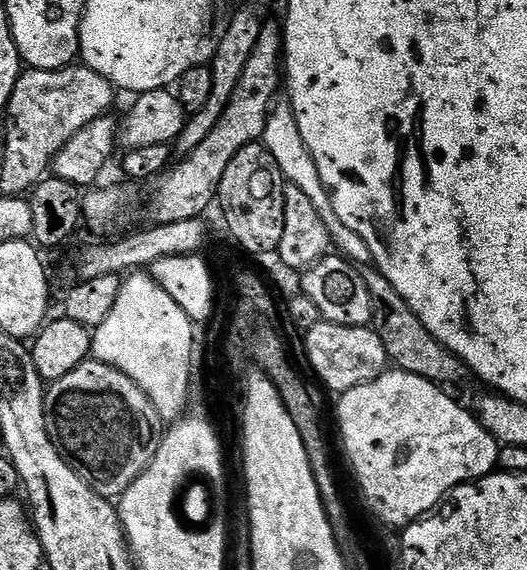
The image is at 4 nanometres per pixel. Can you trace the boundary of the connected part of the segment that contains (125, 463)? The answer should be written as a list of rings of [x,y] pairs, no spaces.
[[[94,372],[94,376],[98,376],[98,380],[94,380],[94,382],[96,382],[94,386],[102,386],[102,390],[76,390],[76,388],[74,388],[74,390],[62,392],[52,404],[44,404],[44,419],[46,420],[46,428],[48,429],[48,439],[56,445],[58,452],[68,461],[74,473],[77,474],[95,494],[101,494],[103,498],[109,500],[116,500],[119,499],[121,494],[126,493],[130,488],[130,484],[134,484],[136,477],[152,463],[154,451],[158,445],[158,433],[156,434],[156,429],[162,426],[162,419],[160,413],[152,406],[150,399],[147,398],[145,402],[140,402],[140,400],[134,400],[134,396],[140,396],[138,392],[132,392],[132,390],[128,392],[128,390],[124,390],[124,392],[120,394],[120,392],[114,392],[114,390],[110,390],[110,388],[104,388],[106,384],[100,380],[100,372]]]

